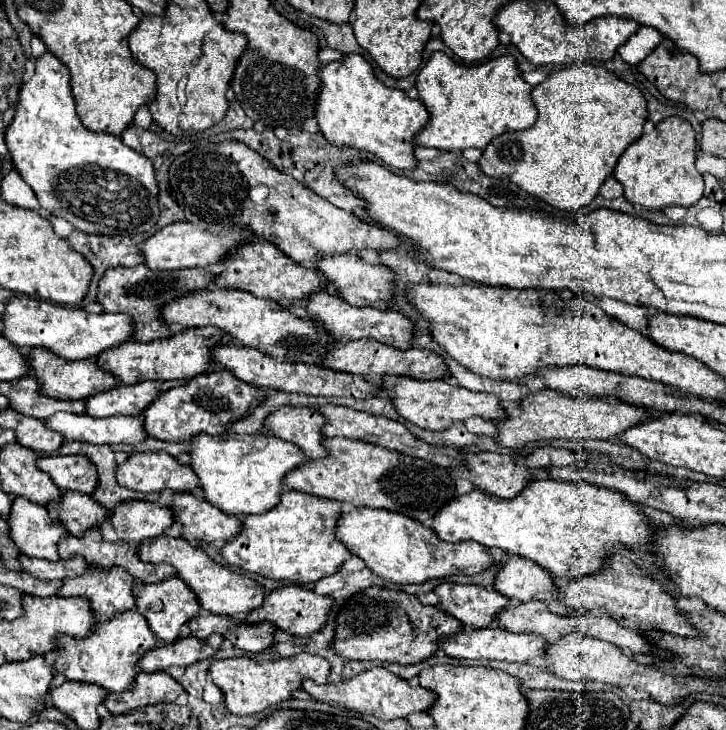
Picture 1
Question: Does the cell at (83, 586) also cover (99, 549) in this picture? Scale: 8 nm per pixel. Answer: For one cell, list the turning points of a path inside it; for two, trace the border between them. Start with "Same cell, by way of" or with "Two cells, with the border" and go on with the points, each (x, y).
Two cells, with the border (90, 565), (102, 568), (106, 571), (109, 571), (112, 567), (120, 566), (121, 568), (127, 569), (136, 578), (136, 583)

